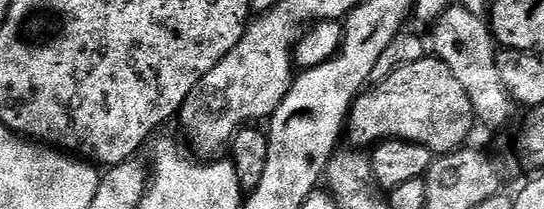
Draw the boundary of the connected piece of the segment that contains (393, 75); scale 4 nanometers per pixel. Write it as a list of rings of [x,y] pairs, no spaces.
[[[425,56],[422,60],[399,66],[390,72],[390,76],[365,89],[358,99],[358,106],[361,110],[353,109],[346,122],[346,138],[356,148],[371,148],[377,142],[395,140],[417,142],[427,146],[436,156],[450,154],[467,143],[464,141],[471,136],[472,126],[477,125],[466,88],[458,84],[454,72],[435,56]]]

